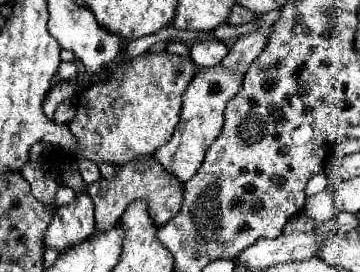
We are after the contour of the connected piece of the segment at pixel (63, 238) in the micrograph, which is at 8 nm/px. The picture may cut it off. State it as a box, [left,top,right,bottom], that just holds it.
[44,193,94,251]

